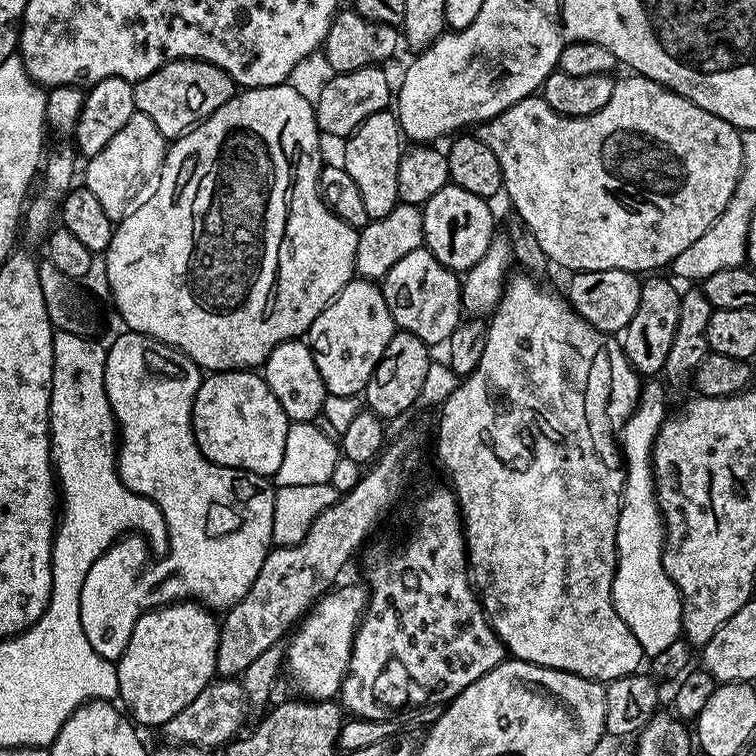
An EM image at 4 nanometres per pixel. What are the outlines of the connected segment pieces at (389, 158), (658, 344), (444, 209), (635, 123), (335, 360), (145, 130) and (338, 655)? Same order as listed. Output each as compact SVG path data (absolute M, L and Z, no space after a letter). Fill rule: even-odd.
M392 110L370 114L370 118L366 118L366 122L362 122L347 137L342 167L346 174L350 174L350 178L354 178L354 186L358 186L358 194L362 194L362 203L366 205L369 220L386 218L386 214L390 214L390 210L394 210L398 203L398 162L402 155L400 140L400 121Z
M649 275L641 283L638 310L634 310L634 318L630 318L628 327L622 333L622 347L626 358L644 378L663 373L666 354L670 354L670 342L674 342L674 326L678 326L681 289L676 289L676 284L671 279L663 280L660 276L663 275Z
M448 183L434 198L422 205L424 213L423 247L442 262L452 272L463 274L473 268L486 254L492 237L497 231L496 220L492 217L492 208L485 197L470 194L470 190L462 190L454 183ZM496 228L496 229L495 229Z
M628 74L625 80L616 80L614 94L610 94L610 102L589 116L563 116L558 114L545 102L543 95L533 94L522 98L514 106L510 106L493 120L479 125L478 135L490 150L494 150L494 158L498 158L498 166L502 166L504 186L503 195L513 204L515 215L538 238L538 246L548 255L549 261L560 268L569 268L569 273L593 272L594 270L626 270L637 274L652 274L664 270L686 246L693 245L698 238L709 230L713 222L726 210L743 170L743 148L741 129L730 122L718 118L718 114L710 114L710 110L702 110L702 106L694 106L677 92L671 92L658 82L645 76Z
M353 278L326 310L314 318L306 333L308 349L314 354L314 366L318 366L318 374L322 374L329 397L359 397L395 331L397 327L392 321L390 306L386 306L383 287L371 280Z
M135 112L130 122L126 122L126 126L122 126L122 130L118 130L118 134L110 138L110 142L106 142L105 148L90 157L85 168L83 165L83 187L98 197L102 210L106 210L112 221L122 221L134 214L134 210L138 210L142 202L152 195L164 165L165 151L166 138L160 133L158 126L154 126L154 122L146 118L146 114Z
M363 583L343 584L333 587L317 599L311 611L299 621L286 644L286 676L288 672L289 678L300 691L297 693L308 700L339 697L344 675L348 673L356 630L364 609L368 607L368 593Z

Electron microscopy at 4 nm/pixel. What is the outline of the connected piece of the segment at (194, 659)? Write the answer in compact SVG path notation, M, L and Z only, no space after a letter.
M181 600L175 604L169 604L162 608L151 608L143 612L134 626L134 634L130 634L130 642L120 659L115 661L118 674L118 696L128 707L128 712L140 724L156 724L162 726L174 718L202 690L207 684L212 683L217 675L216 655L218 654L218 642L220 641L220 624L209 609L191 600Z

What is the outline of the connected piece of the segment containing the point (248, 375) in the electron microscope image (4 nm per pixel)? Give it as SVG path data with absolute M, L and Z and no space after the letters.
M252 370L205 375L198 386L198 394L192 399L192 429L205 458L259 476L275 477L282 462L282 450L286 450L289 423L263 375Z

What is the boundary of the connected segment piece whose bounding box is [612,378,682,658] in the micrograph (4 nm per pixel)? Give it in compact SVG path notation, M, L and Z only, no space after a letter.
M649 379L641 387L640 399L631 409L632 417L625 422L618 439L624 466L624 500L616 531L616 573L612 583L616 613L630 626L630 634L638 638L638 646L642 646L648 658L662 654L670 642L682 636L682 601L680 591L664 569L664 517L656 501L656 479L652 473L652 443L666 419L665 385L658 381Z

